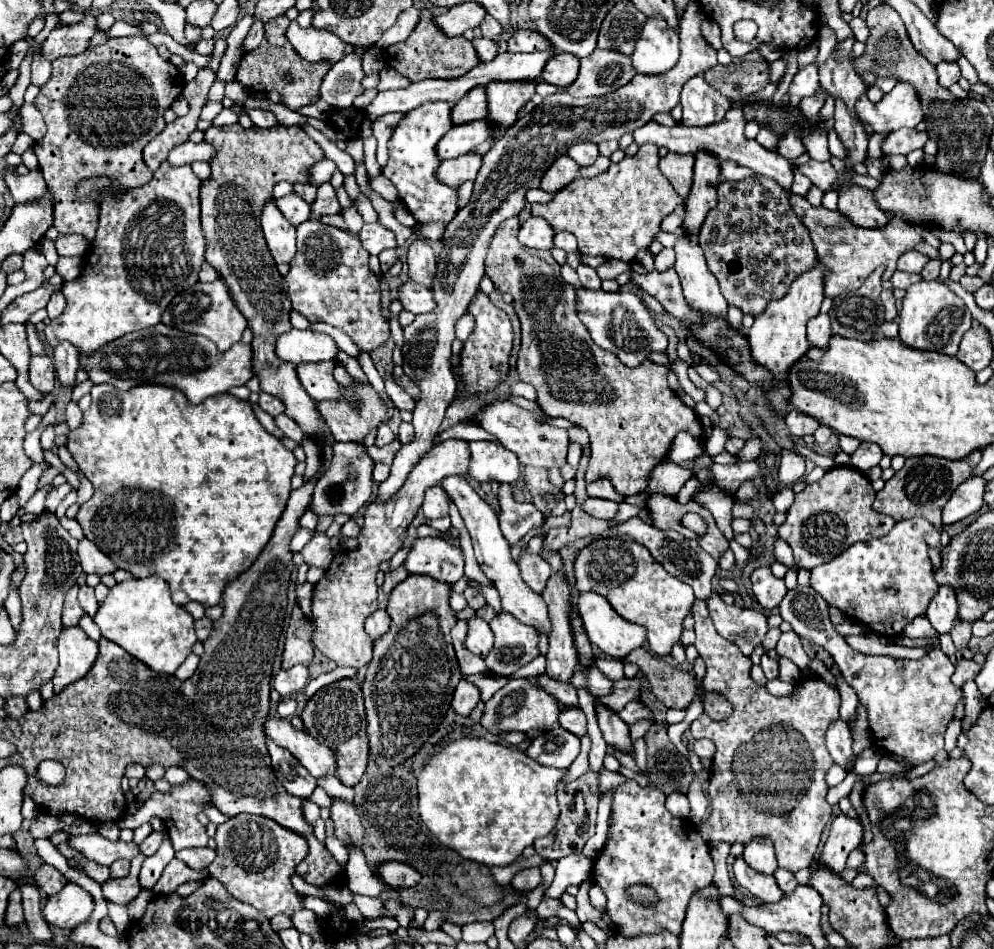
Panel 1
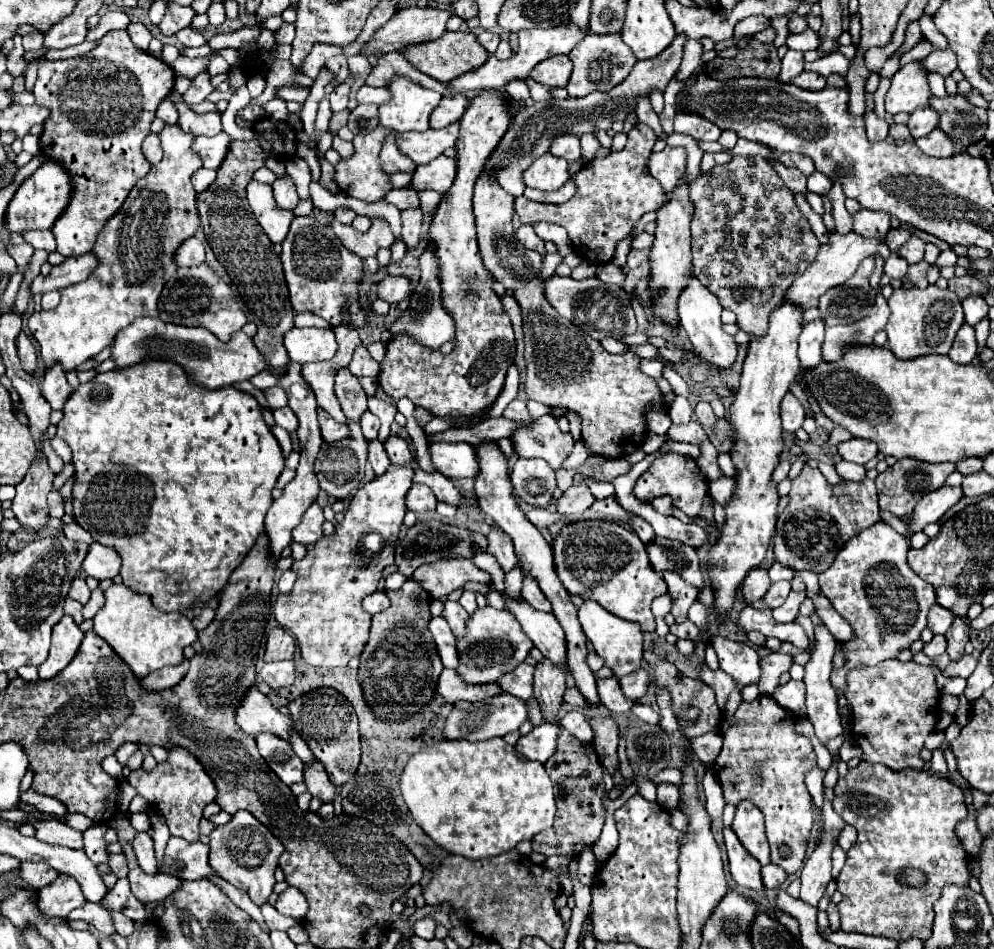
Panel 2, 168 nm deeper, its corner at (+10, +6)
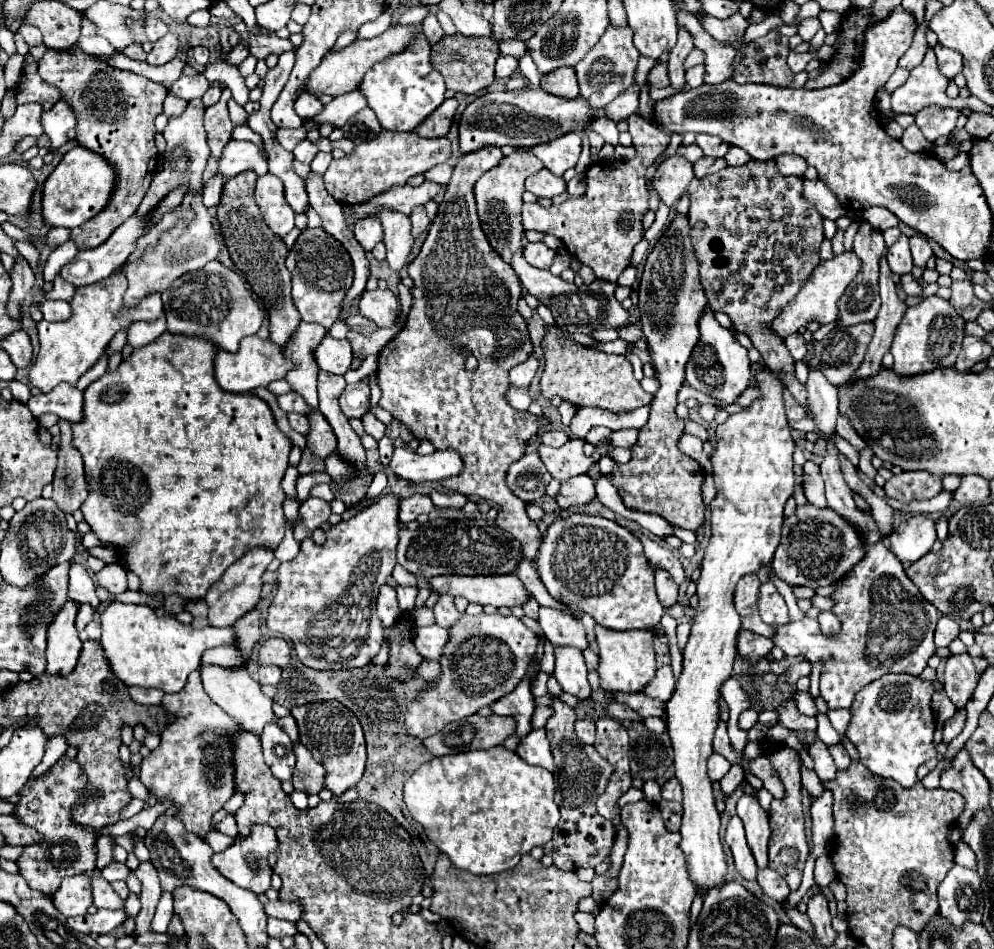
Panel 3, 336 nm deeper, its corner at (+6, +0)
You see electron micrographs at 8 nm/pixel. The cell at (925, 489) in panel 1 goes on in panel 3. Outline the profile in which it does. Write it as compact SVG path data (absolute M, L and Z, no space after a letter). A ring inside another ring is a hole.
M901 472L889 478L883 486L885 496L911 504L915 500L929 500L943 490L941 478L929 472Z

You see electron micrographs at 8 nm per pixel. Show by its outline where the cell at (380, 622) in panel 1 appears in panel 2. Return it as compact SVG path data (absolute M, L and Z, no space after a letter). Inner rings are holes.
M377 590L373 594L369 594L365 600L363 600L363 608L369 612L369 614L379 614L383 612L385 608L389 608L389 598L387 598L387 592L385 590Z

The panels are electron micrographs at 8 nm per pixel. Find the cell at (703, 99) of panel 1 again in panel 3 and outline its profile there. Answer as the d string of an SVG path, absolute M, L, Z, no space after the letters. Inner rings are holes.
M697 134L697 140L695 144L705 152L705 156L713 156L713 158L719 158L719 156L725 156L729 144L723 142L721 138L717 136L707 136L707 134Z

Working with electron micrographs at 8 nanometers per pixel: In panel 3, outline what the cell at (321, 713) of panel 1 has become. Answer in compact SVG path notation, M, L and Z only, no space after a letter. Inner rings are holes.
M335 700L297 706L291 710L291 714L297 720L301 744L309 748L313 758L327 768L325 786L335 796L341 796L345 790L353 788L361 780L365 770L365 738L357 716Z

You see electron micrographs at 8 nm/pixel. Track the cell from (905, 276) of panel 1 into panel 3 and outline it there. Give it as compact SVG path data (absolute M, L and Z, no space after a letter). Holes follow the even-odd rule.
M901 236L889 250L887 250L887 260L891 266L893 274L909 274L913 270L913 260L911 260L911 252L909 252L909 238Z

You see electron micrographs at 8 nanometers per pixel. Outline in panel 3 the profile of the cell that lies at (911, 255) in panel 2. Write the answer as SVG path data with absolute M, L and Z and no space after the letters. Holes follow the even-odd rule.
M913 236L909 240L909 246L911 246L911 254L913 254L913 264L919 268L925 268L927 260L933 256L933 250L931 250L927 238L925 236Z

